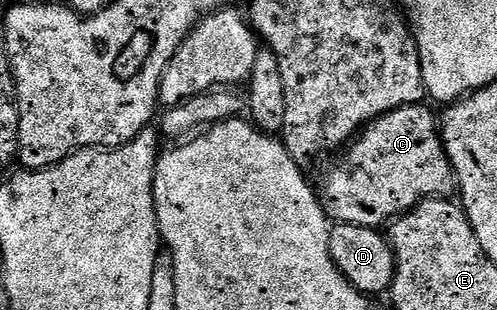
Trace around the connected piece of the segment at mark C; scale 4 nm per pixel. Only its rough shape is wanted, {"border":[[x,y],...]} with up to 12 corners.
{"border":[[400,107],[329,173],[329,220],[384,229],[457,190],[440,123]]}

